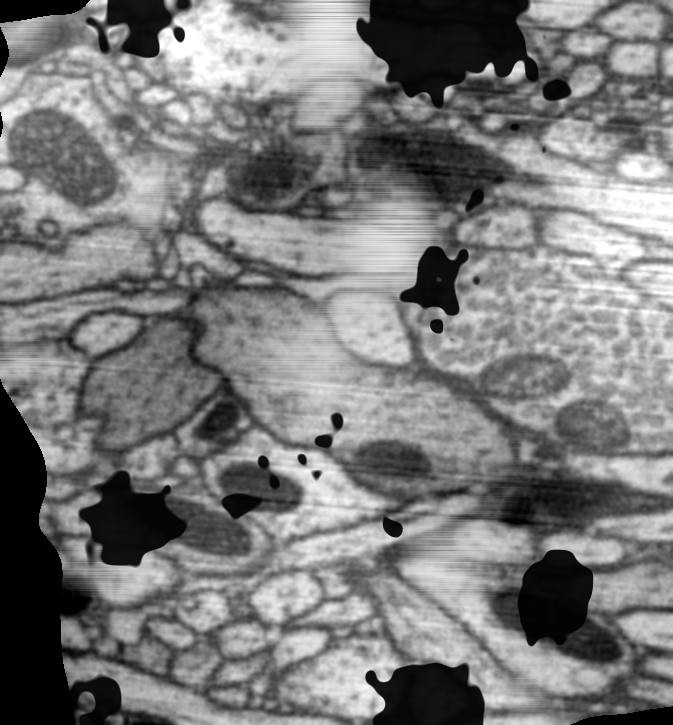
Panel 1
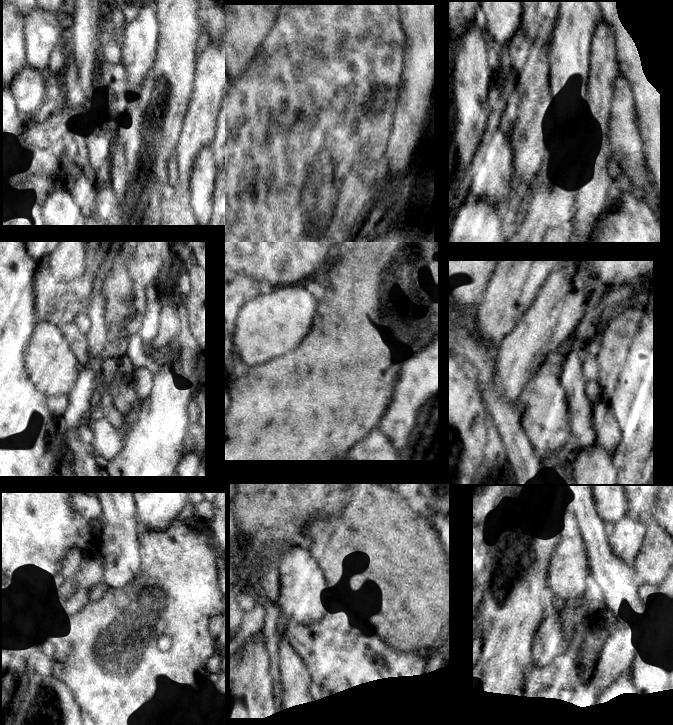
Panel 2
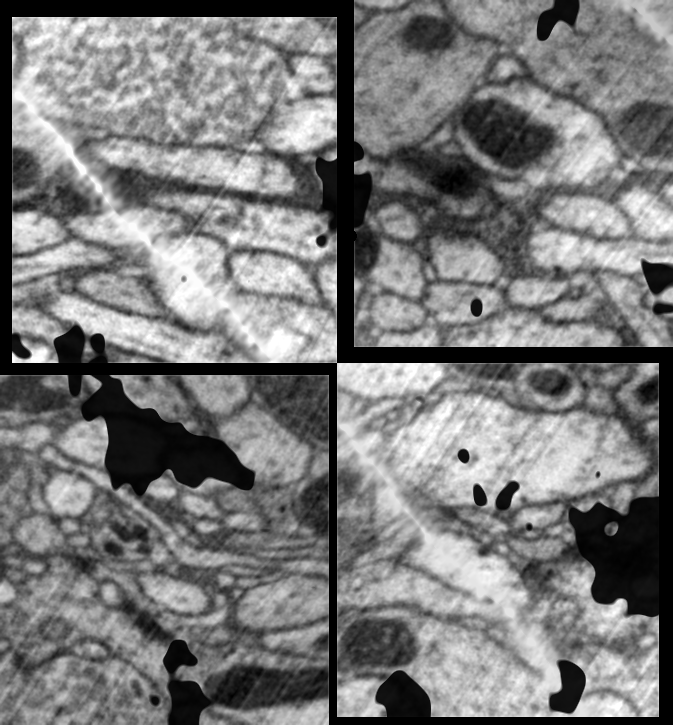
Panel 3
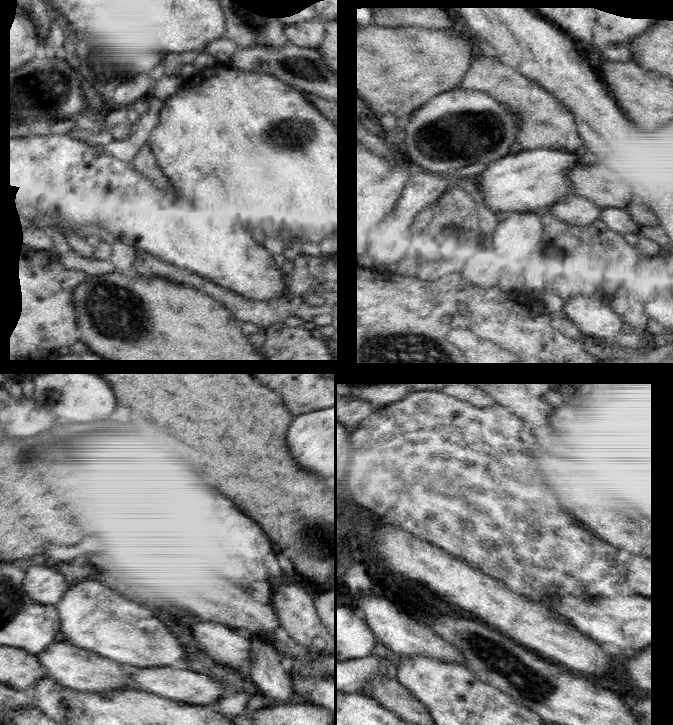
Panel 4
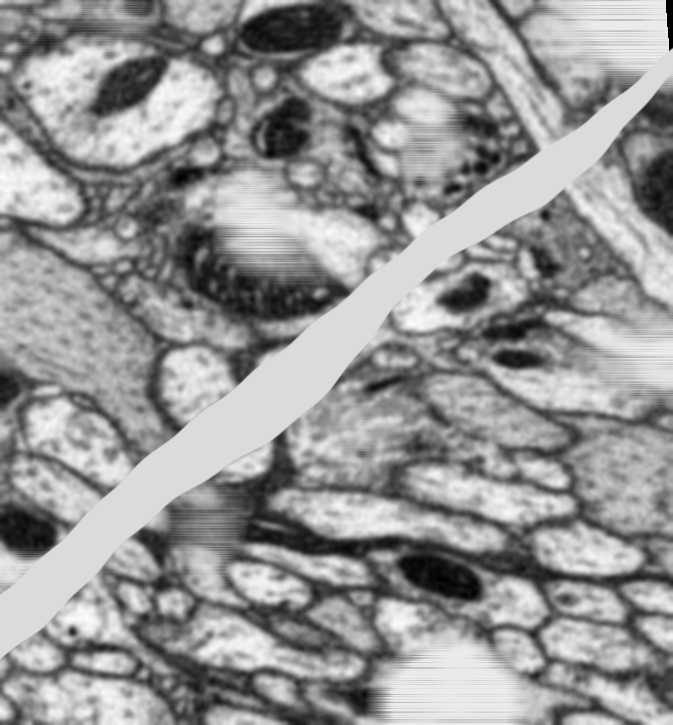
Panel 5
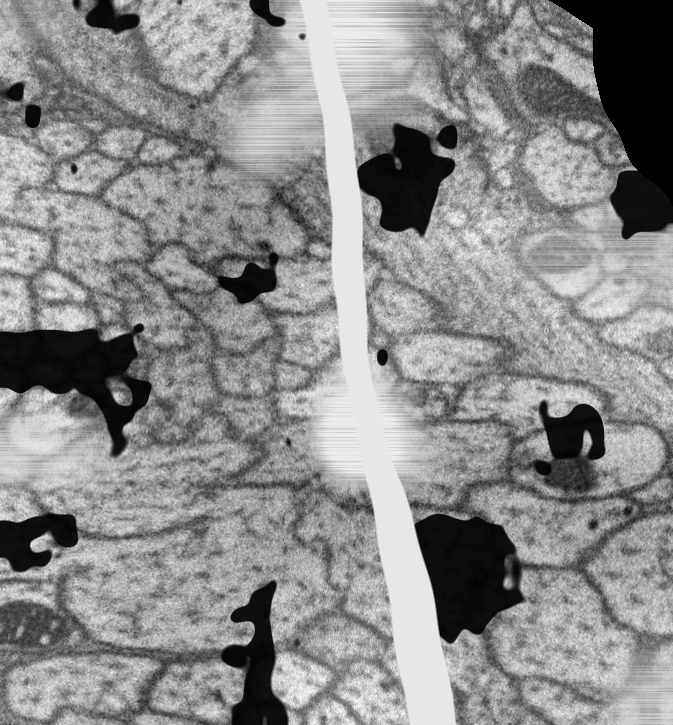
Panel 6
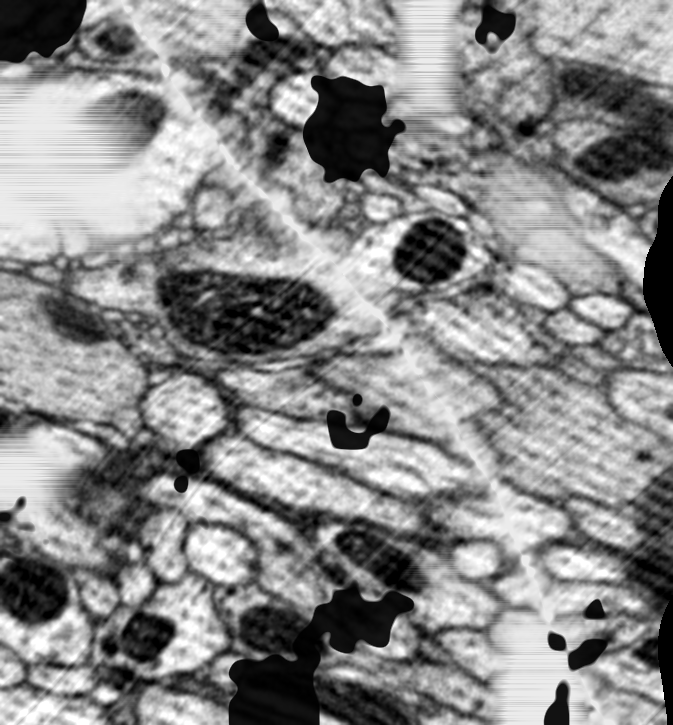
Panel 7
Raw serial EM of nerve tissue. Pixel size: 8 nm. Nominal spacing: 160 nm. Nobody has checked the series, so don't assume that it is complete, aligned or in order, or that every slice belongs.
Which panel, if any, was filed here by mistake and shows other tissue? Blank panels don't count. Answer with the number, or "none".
6

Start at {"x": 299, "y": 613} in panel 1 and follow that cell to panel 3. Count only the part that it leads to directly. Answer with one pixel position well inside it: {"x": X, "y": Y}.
{"x": 557, "y": 252}

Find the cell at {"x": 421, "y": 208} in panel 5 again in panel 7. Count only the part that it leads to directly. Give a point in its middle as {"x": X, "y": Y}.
{"x": 376, "y": 208}

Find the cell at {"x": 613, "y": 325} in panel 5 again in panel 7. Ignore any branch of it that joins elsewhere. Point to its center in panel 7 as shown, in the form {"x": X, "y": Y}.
{"x": 535, "y": 285}

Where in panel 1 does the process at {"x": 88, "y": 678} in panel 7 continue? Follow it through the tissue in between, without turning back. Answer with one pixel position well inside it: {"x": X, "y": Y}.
{"x": 353, "y": 610}

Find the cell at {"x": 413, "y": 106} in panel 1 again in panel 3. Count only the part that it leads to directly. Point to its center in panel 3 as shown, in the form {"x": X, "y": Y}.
{"x": 40, "y": 536}

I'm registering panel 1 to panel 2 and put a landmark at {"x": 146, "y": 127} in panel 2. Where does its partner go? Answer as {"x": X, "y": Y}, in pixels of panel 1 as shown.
{"x": 526, "y": 172}

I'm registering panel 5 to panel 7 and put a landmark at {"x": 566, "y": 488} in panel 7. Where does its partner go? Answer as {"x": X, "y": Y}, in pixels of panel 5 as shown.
{"x": 600, "y": 515}

